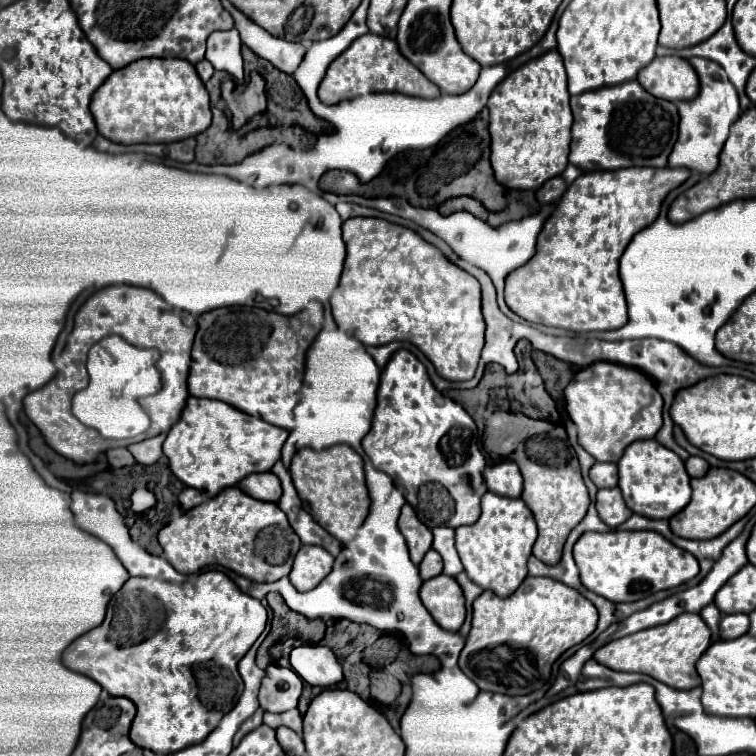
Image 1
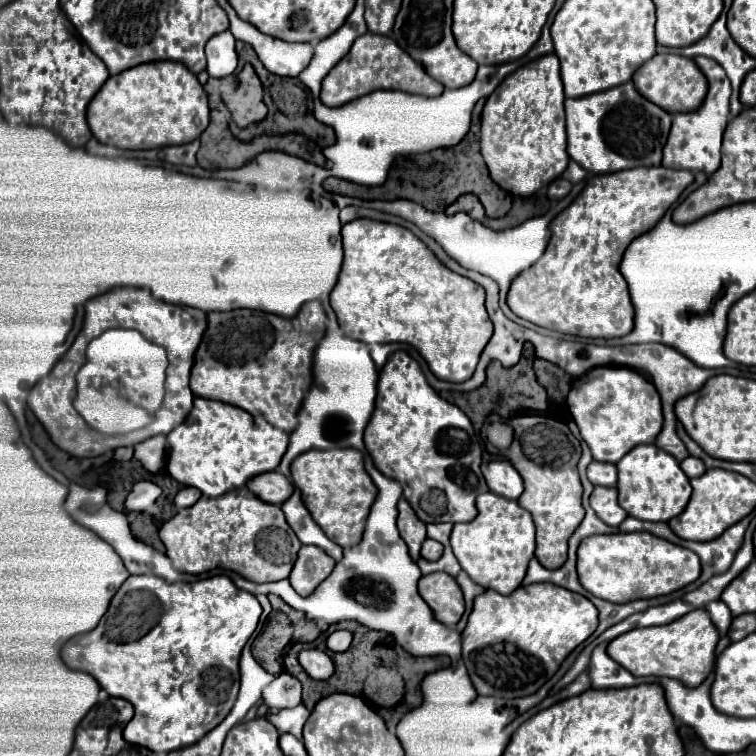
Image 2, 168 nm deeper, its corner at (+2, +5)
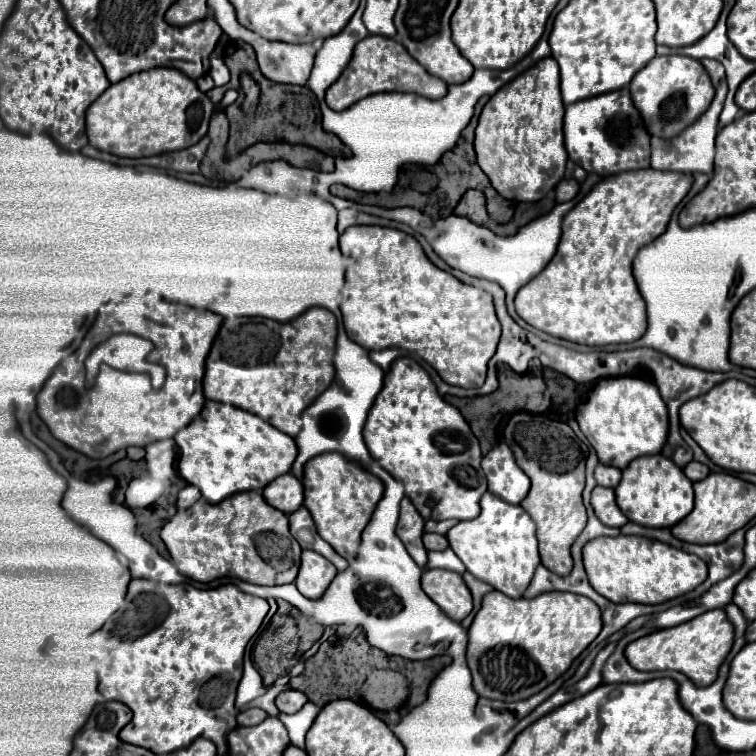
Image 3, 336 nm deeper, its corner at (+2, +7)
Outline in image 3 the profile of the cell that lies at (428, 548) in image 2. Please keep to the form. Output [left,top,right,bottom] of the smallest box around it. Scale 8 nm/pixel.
[423,534,449,550]

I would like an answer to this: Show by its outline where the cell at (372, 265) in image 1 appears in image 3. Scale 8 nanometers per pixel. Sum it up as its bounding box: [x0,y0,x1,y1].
[339,226,501,388]

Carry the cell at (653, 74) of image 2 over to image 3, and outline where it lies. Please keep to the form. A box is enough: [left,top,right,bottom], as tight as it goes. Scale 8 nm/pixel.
[629,56,715,138]

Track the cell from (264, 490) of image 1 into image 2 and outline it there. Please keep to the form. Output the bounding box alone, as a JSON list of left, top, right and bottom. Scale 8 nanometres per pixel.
[247,470,295,506]

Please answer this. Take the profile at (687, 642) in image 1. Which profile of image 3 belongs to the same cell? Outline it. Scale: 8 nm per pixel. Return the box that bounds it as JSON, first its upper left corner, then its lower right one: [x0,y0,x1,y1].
[627,610,733,686]

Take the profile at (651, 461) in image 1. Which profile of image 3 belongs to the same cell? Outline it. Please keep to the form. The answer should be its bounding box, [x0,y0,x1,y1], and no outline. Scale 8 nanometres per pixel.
[615,454,693,528]

